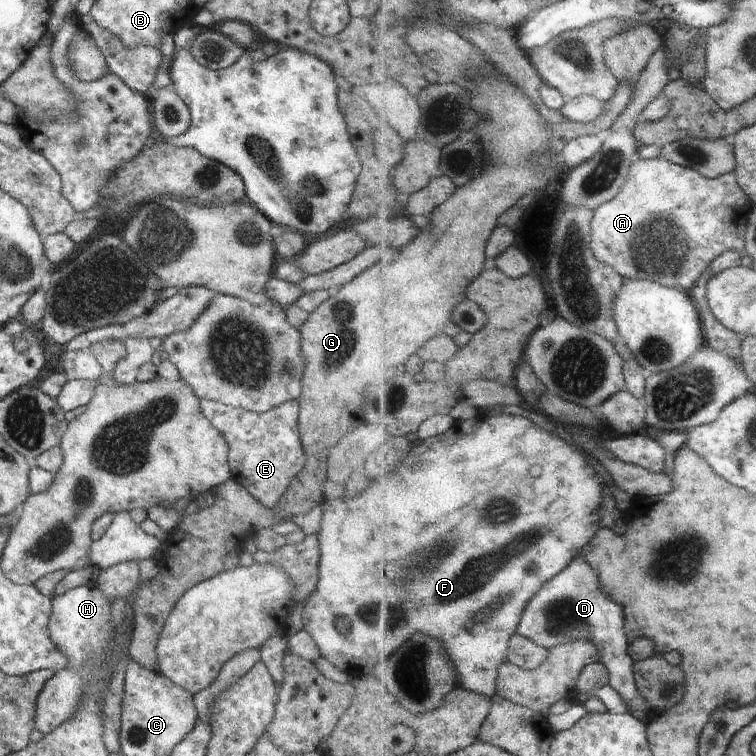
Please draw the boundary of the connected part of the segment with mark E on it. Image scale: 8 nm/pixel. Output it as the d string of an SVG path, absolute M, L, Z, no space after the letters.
M202 399L203 415L225 438L230 448L229 468L232 476L244 484L264 506L272 508L284 496L291 480L304 468L305 452L299 435L299 402L292 399L263 413L246 412L244 409L226 406L224 403Z

